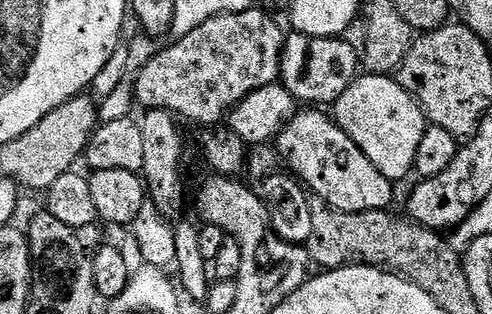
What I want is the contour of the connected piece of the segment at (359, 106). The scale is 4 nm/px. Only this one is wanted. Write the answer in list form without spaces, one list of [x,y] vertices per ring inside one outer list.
[[[361,73],[335,102],[334,117],[346,132],[346,136],[350,136],[350,140],[354,140],[354,144],[358,144],[362,152],[366,152],[370,164],[374,164],[374,168],[378,168],[378,172],[382,172],[382,176],[389,178],[393,184],[399,183],[399,178],[413,173],[418,156],[418,144],[422,144],[422,136],[426,129],[426,119],[424,109],[416,103],[416,99],[410,92],[402,89],[395,77],[386,74]]]

